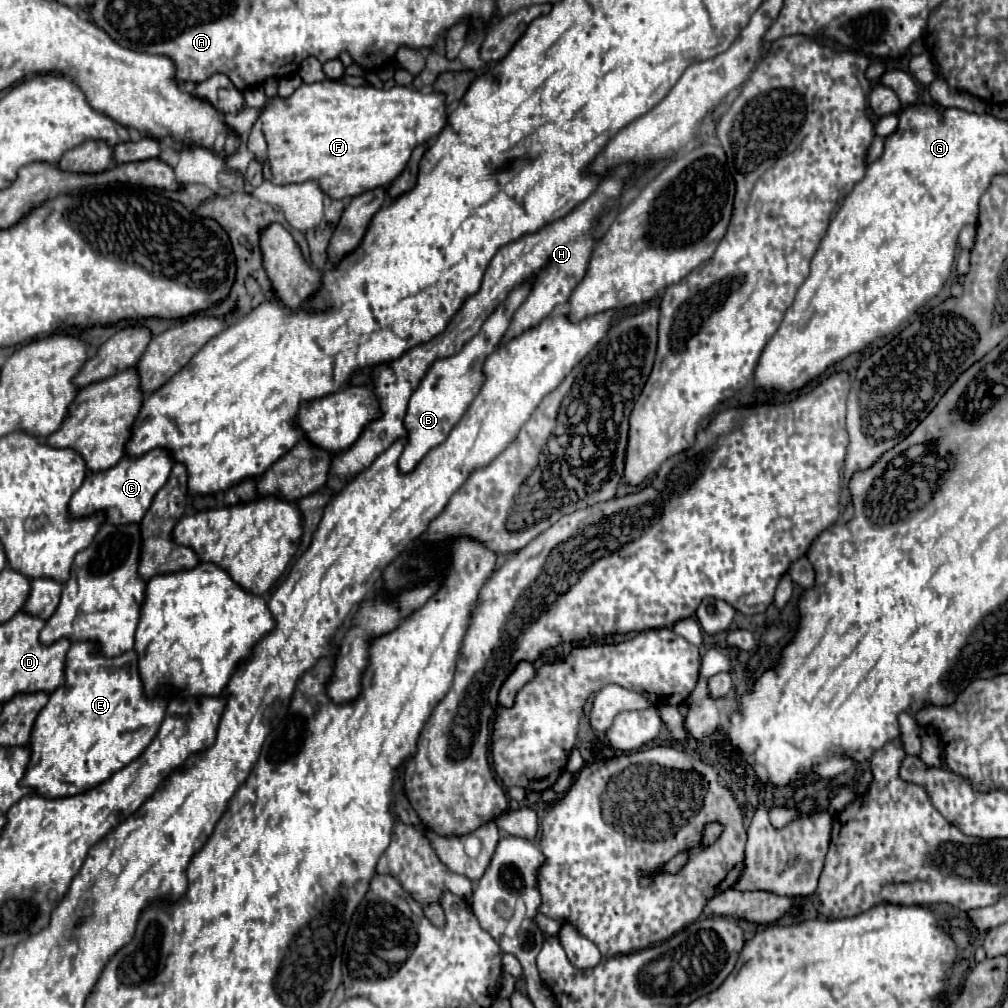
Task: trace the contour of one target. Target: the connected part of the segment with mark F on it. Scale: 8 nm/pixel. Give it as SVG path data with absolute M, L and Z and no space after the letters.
M320 80L316 84L302 84L290 98L280 98L274 96L266 102L264 112L260 114L260 118L256 120L250 136L248 136L248 150L256 156L256 160L262 164L262 174L266 180L270 180L272 184L292 184L292 182L306 182L306 180L318 180L320 186L324 188L324 192L332 198L346 198L346 196L358 196L366 190L374 190L378 186L386 186L390 182L394 182L398 178L398 174L406 168L408 158L412 154L412 150L418 144L428 142L434 134L438 134L442 128L446 126L446 116L444 116L444 94L440 92L432 92L432 94L422 94L418 90L412 90L408 86L394 86L390 90L378 90L374 86L350 86L350 84L342 84L342 82L334 82L334 80Z

